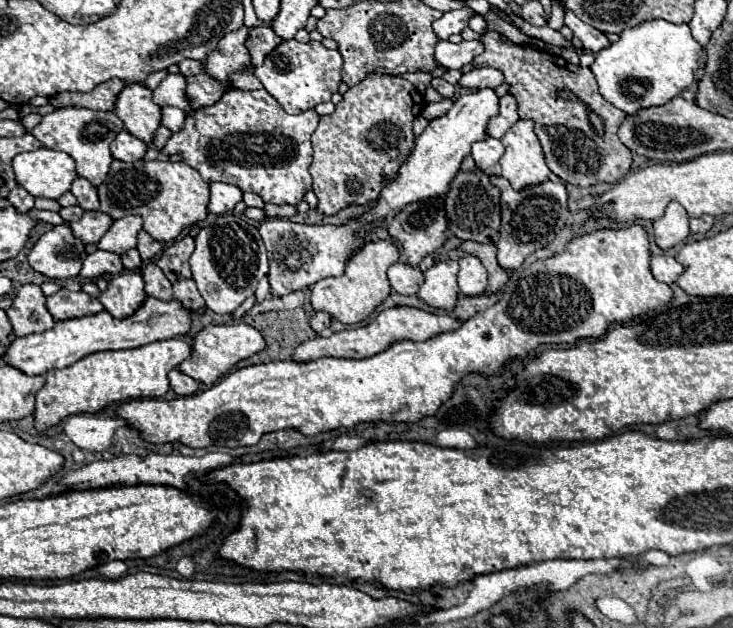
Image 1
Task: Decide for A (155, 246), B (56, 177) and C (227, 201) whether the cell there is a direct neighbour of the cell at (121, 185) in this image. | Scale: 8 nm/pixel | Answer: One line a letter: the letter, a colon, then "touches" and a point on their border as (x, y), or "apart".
A: touches (152, 236)
B: apart
C: touches (209, 200)

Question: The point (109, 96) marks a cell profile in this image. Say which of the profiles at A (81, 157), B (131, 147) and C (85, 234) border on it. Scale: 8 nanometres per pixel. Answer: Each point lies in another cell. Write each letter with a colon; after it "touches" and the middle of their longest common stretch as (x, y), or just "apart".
A: touches (84, 107)
B: apart
C: apart

